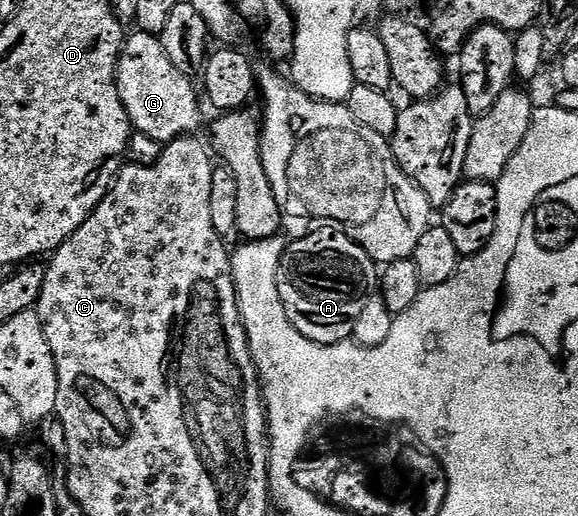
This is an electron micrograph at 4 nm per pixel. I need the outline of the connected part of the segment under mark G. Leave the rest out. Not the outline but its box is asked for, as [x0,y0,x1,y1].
[115,33,203,144]

